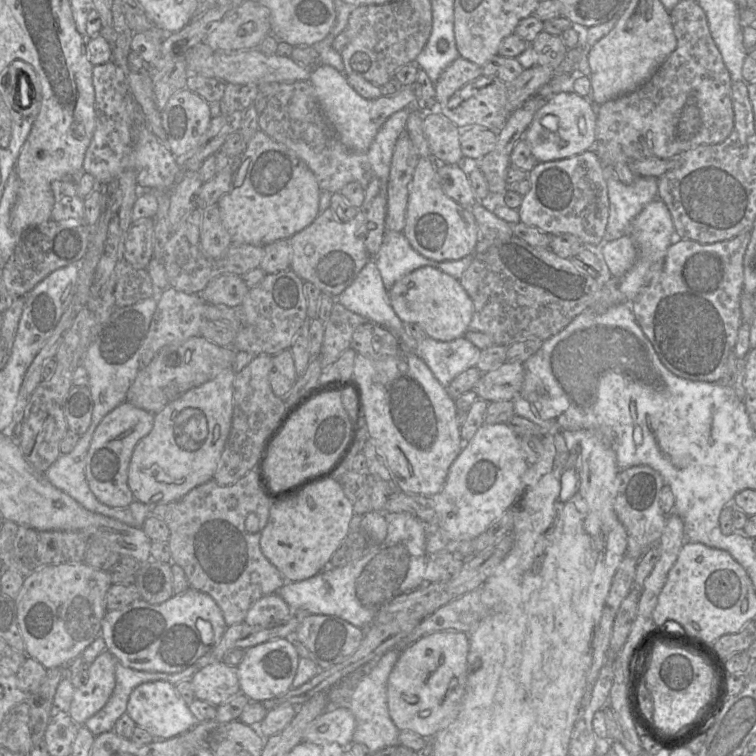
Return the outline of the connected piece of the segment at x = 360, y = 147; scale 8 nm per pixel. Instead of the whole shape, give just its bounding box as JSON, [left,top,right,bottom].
[309,64,415,154]

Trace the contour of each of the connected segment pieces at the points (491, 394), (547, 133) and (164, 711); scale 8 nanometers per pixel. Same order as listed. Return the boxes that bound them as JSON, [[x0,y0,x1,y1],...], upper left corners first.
[[474,363,524,402],[523,90,597,163],[126,681,198,740]]

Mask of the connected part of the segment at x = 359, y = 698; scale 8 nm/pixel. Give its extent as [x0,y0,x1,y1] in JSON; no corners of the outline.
[346,648,401,753]

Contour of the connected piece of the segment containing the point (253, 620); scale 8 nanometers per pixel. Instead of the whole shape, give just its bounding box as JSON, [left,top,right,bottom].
[244,593,291,625]

